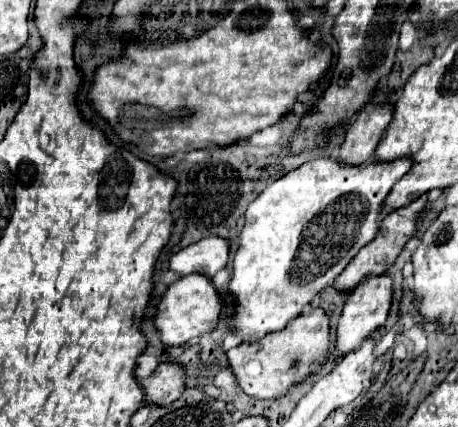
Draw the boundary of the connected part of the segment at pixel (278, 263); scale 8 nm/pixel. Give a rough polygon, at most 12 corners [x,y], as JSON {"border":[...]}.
{"border":[[318,156],[246,210],[232,326],[282,330],[380,230],[412,156]]}

